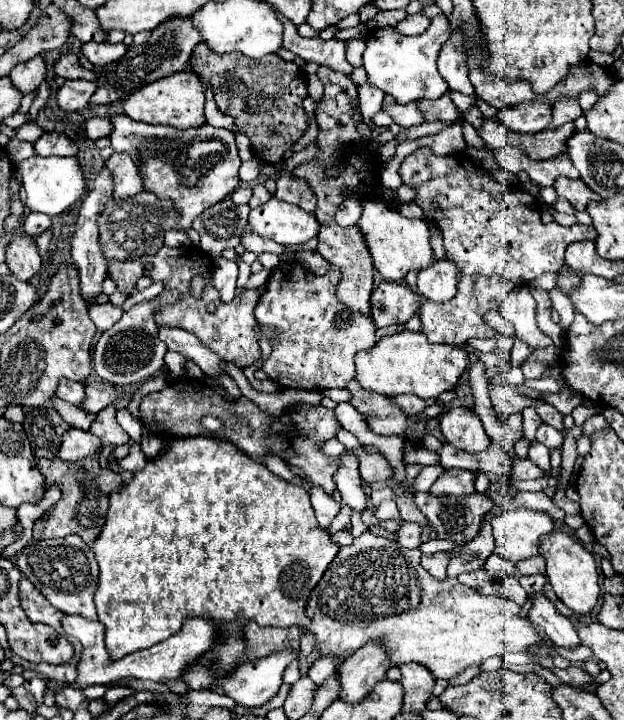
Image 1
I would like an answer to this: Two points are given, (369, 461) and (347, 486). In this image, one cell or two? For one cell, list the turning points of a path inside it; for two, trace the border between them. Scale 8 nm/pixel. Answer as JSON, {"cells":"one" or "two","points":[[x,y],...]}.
{"cells":"two","points":[[353,453],[355,453],[356,458],[358,459],[360,476],[363,480],[363,483]]}

